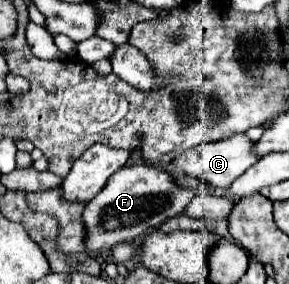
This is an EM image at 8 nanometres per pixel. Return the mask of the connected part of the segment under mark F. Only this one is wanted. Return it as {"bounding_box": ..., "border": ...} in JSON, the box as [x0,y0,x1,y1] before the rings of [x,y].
{"bounding_box":[84,164,198,254],"border":[[[134,164],[122,168],[122,172],[116,172],[108,180],[106,188],[86,204],[84,224],[88,230],[86,238],[88,252],[106,254],[120,242],[136,240],[136,236],[154,230],[156,224],[160,226],[168,218],[182,214],[196,194],[198,194],[196,188],[178,186],[166,170],[154,164]]]}

